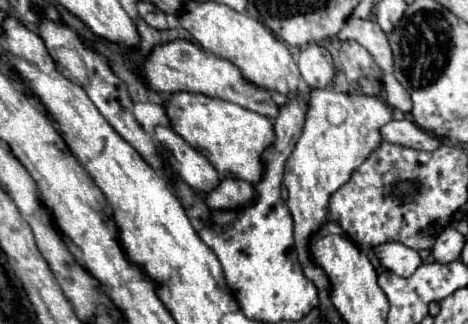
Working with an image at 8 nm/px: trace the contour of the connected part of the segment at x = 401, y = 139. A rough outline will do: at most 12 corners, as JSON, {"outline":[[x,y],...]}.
{"outline":[[410,119],[390,121],[380,129],[384,141],[434,151],[438,137]]}

